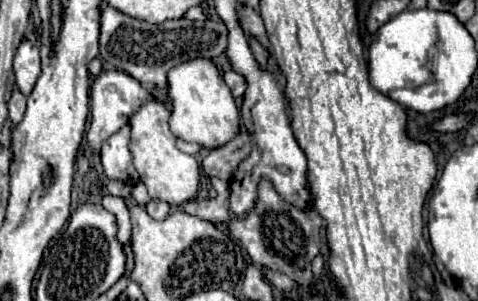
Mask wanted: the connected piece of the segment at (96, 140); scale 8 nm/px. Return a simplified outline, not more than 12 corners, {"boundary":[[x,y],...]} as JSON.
{"boundary":[[125,72],[91,86],[91,154],[153,98]]}

